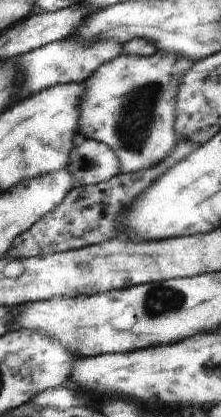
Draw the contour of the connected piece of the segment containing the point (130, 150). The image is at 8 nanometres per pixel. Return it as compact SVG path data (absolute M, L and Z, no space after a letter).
M157 51L152 57L130 57L130 55L121 55L114 60L106 61L106 64L103 64L101 68L89 78L89 80L82 83L82 85L85 85L85 96L82 97L81 118L77 131L87 139L108 145L109 149L112 149L121 161L122 174L138 173L141 172L142 169L152 169L154 168L154 165L162 164L173 155L173 151L178 145L178 138L176 131L174 130L177 116L177 94L180 92L182 77L185 76L191 68L193 68L193 61L190 61L188 57L174 57L174 55L170 55L170 53L162 53L162 51Z

